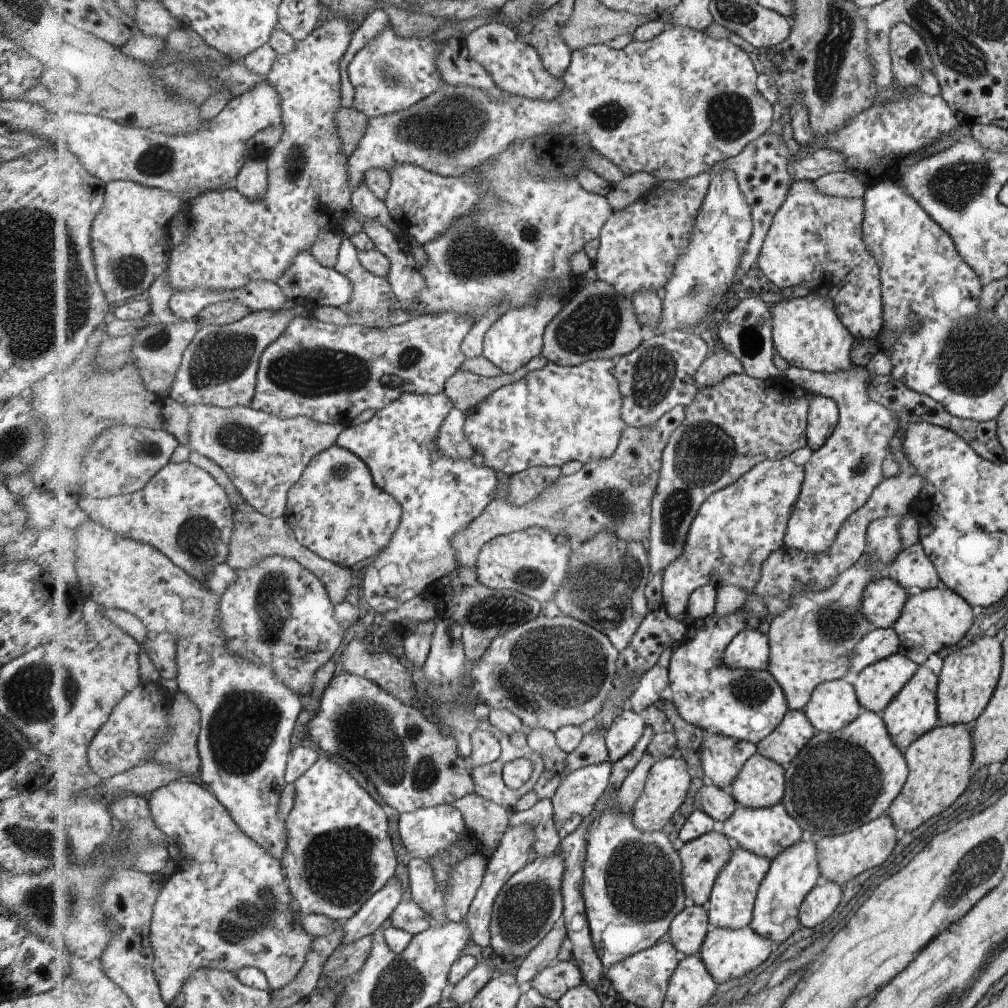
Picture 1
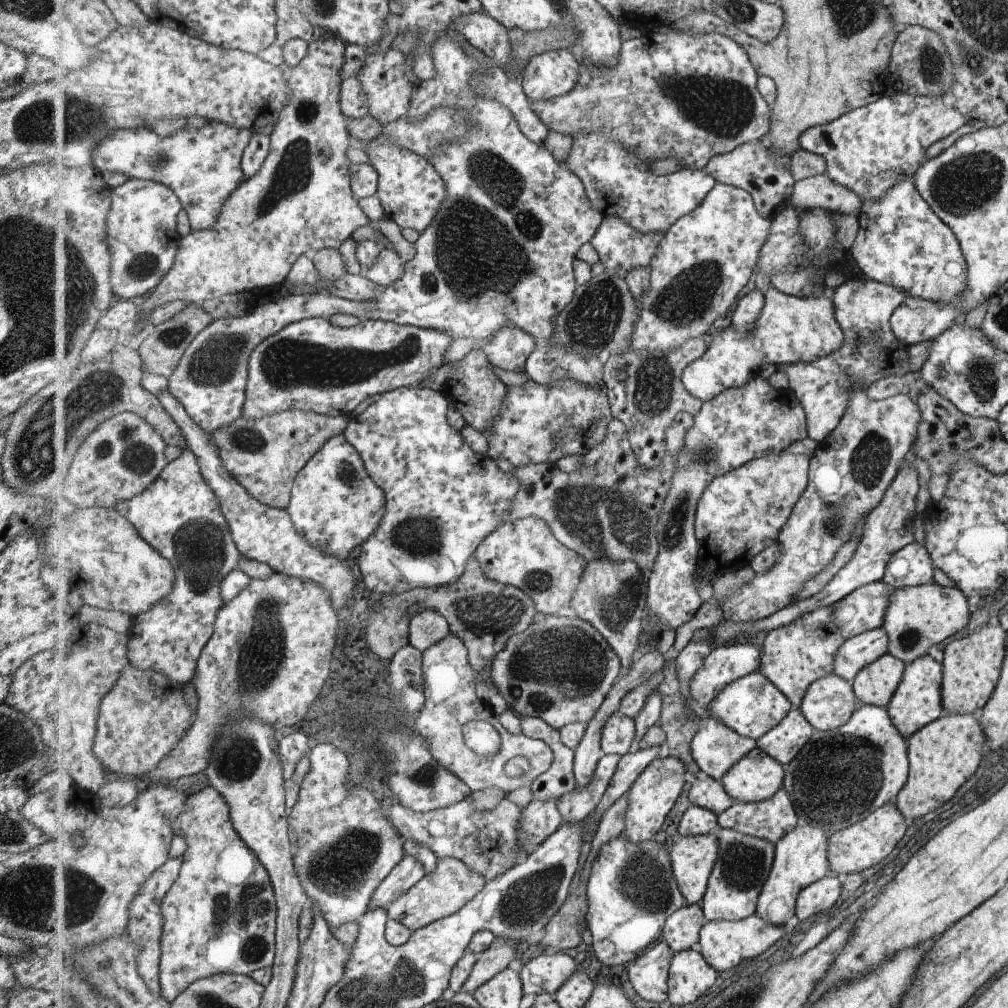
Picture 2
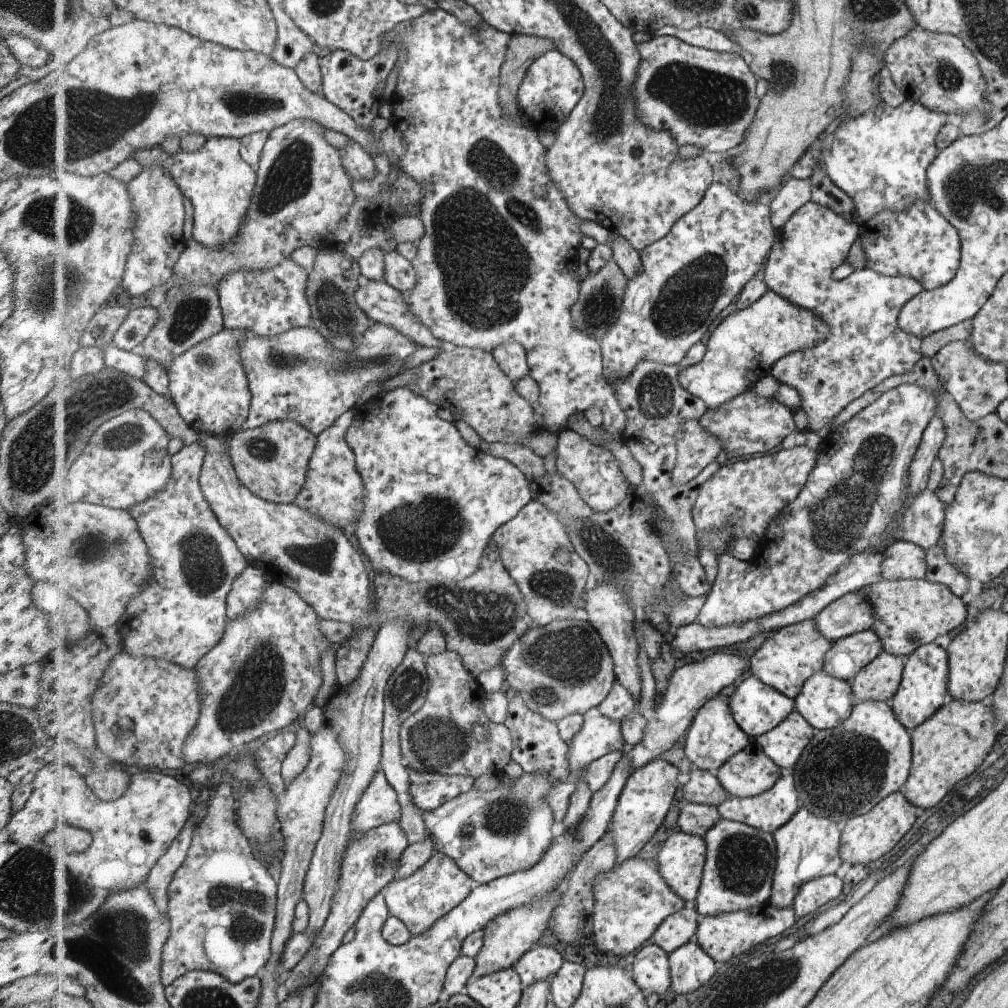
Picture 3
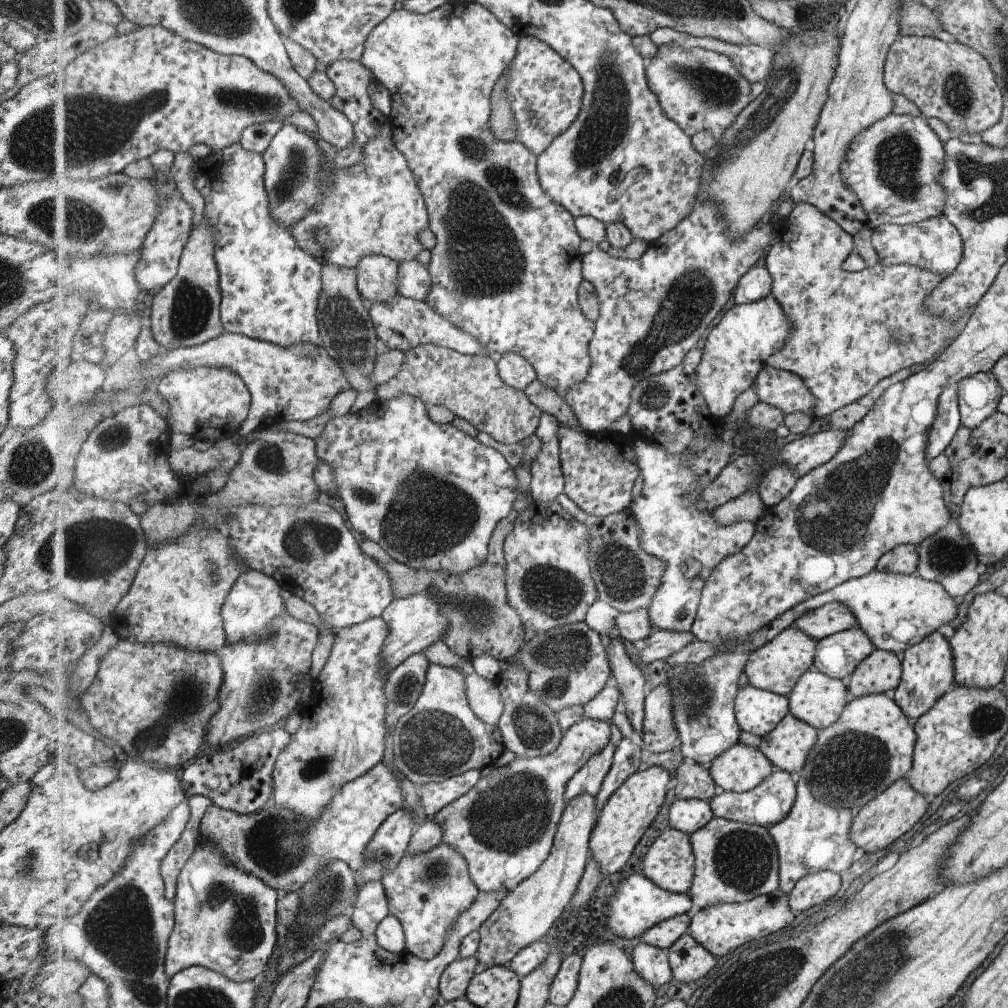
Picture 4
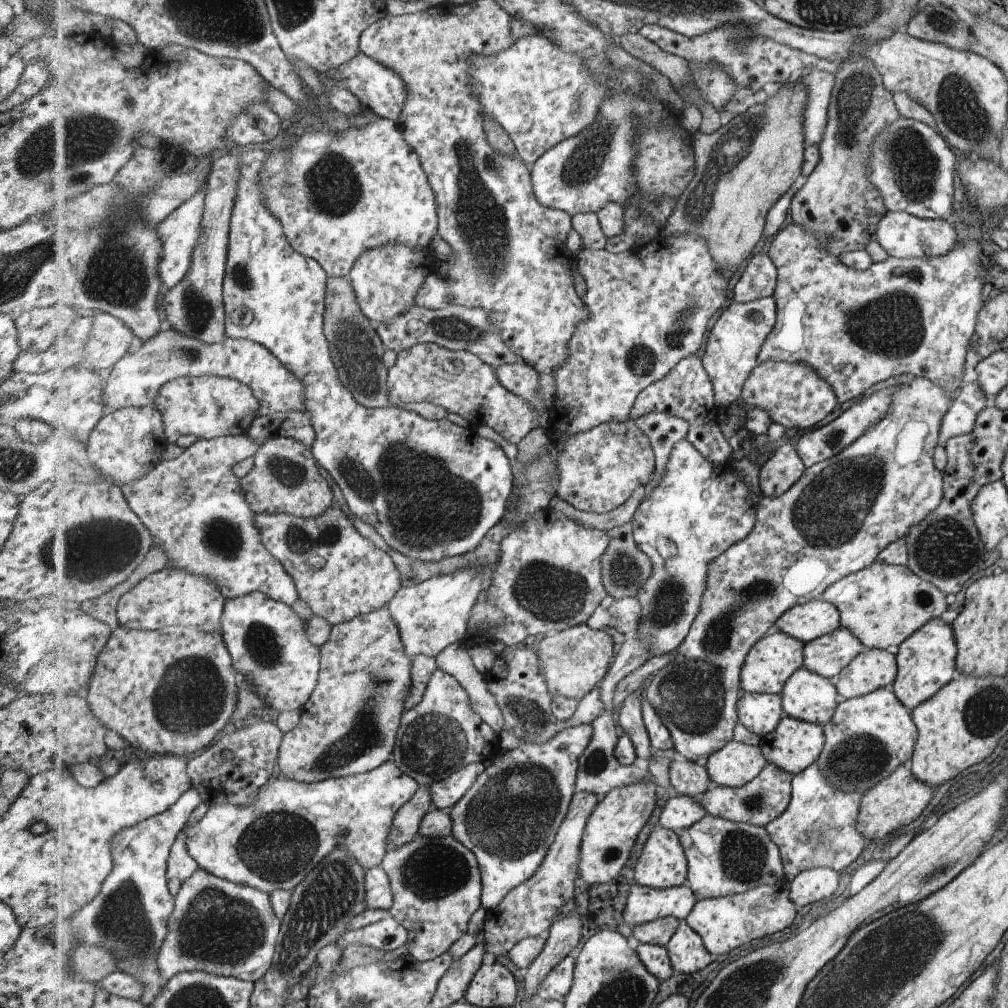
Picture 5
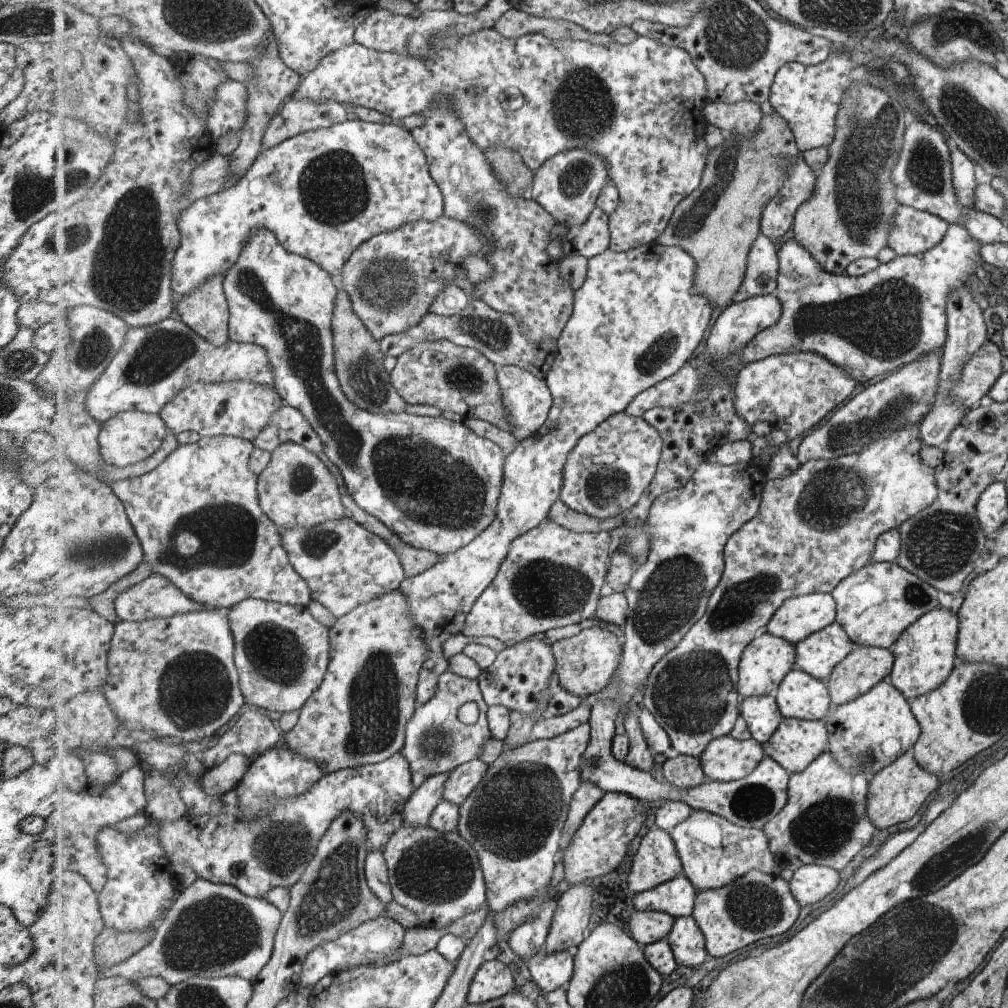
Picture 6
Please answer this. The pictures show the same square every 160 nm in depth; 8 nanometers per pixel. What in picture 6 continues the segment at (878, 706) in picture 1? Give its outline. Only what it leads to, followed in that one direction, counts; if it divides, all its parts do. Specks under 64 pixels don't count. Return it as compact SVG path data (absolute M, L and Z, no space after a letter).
M857 645L826 681L833 706L841 707L873 690L890 676L894 662L890 649Z

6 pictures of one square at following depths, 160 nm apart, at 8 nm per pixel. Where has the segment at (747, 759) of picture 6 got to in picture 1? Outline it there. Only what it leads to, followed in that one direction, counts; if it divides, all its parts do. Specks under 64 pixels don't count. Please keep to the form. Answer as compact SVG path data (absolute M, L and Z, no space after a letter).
M755 753L732 784L739 805L754 809L771 808L786 795L786 769L761 753Z

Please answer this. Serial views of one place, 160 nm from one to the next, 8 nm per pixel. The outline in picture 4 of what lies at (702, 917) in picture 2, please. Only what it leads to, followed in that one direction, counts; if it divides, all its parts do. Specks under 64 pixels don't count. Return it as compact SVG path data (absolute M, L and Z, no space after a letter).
M687 913L658 923L642 935L642 942L668 951L681 936L690 931L692 917Z

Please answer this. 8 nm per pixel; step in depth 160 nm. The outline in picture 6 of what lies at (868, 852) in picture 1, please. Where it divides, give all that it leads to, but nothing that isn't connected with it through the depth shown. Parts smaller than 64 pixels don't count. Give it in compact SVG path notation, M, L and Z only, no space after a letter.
M912 750L905 751L899 758L886 766L870 782L868 812L877 830L897 826L899 822L909 820L921 808L925 798L937 788L937 778L917 764Z

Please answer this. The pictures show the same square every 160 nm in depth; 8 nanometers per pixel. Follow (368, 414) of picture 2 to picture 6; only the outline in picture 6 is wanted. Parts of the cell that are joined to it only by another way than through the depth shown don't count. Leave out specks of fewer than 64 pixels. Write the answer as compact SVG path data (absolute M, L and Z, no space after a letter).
M263 229L255 231L250 236L250 243L247 243L246 247L243 247L238 262L234 264L234 267L224 278L224 289L230 304L230 340L240 343L255 343L267 349L271 366L274 368L276 388L282 396L282 400L286 404L298 408L309 419L309 422L311 422L313 428L321 437L324 444L324 454L336 465L344 480L347 492L365 512L379 517L379 520L382 520L383 524L386 524L393 532L396 532L407 544L418 549L437 553L442 557L449 556L460 548L471 544L473 540L483 534L494 523L498 515L498 502L501 498L505 482L506 458L508 457L508 450L506 448L500 447L499 444L490 438L479 436L479 433L476 433L470 425L452 421L443 416L426 417L408 412L389 414L369 412L367 409L361 409L358 404L355 404L342 389L342 384L336 372L336 350L334 347L333 330L333 318L338 290L335 288L333 280L331 280L331 274L329 276L329 273L314 260L287 250L281 244L276 232Z

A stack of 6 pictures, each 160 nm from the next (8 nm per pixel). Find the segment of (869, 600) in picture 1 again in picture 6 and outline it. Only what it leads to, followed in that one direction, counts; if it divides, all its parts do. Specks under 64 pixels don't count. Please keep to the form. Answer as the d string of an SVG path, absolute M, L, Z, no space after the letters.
M811 593L793 599L786 600L782 607L773 615L767 626L767 632L785 640L790 640L794 645L820 630L827 628L836 621L838 605L831 593Z

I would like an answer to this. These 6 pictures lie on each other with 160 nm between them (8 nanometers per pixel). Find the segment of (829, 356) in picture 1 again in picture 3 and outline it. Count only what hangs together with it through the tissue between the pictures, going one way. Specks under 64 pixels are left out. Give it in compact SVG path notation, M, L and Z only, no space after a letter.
M775 291L767 294L745 310L737 310L717 325L706 344L706 355L701 362L683 371L680 383L695 396L703 399L709 409L722 407L746 390L753 388L762 378L772 374L774 364L788 354L816 347L830 335L827 321L812 310L801 308Z

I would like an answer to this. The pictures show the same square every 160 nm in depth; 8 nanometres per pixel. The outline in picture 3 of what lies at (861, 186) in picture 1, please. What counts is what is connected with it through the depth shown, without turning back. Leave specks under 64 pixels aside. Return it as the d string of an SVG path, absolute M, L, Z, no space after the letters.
M788 177L778 188L777 196L769 205L772 208L772 221L778 230L782 229L789 219L802 206L813 198L810 179Z

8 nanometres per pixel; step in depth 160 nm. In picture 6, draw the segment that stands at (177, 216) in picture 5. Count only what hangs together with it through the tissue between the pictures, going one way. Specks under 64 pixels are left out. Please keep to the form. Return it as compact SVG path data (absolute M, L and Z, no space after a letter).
M352 116L344 123L298 134L273 148L263 151L258 156L256 163L234 187L223 189L220 193L191 203L178 218L178 227L182 234L182 240L174 256L174 291L177 294L181 294L181 296L189 295L197 287L203 286L207 279L214 279L215 275L223 275L225 278L226 274L234 267L234 264L238 262L243 247L246 247L246 244L250 243L250 236L255 231L261 231L263 229L276 232L281 244L292 253L297 253L298 255L303 255L308 259L314 260L321 268L325 269L331 275L333 274L333 276L342 276L347 261L364 242L371 240L378 234L394 231L423 219L436 221L444 215L444 204L444 194L435 182L434 177L431 176L430 164L426 157L426 152L423 152L420 144L415 140L412 131L406 130L405 127L396 121L390 122L389 124L370 123Z

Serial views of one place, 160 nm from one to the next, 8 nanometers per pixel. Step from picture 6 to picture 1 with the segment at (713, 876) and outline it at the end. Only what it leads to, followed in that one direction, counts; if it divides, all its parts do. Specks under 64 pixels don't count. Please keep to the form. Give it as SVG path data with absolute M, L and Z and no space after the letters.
M735 845L733 856L718 876L714 891L706 905L711 927L742 929L751 926L758 892L763 879L770 871L771 863L767 857L757 856L744 847Z

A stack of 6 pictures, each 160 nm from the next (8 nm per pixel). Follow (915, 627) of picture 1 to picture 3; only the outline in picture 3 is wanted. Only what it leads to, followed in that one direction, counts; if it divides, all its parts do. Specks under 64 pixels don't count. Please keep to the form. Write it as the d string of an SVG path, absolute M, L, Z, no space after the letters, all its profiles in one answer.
M883 578L863 591L867 592L871 604L874 604L875 622L872 629L878 633L879 638L883 641L884 650L895 653L902 658L910 655L917 647L932 642L935 636L941 636L941 634L955 630L965 620L965 604L961 602L961 597L957 598L945 585L932 583L925 578L899 579L898 581Z

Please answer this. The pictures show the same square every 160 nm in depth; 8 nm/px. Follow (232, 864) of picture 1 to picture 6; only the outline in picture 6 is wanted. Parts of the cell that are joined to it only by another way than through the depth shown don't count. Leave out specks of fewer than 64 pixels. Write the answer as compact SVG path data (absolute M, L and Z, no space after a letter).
M198 878L189 888L178 893L173 906L166 912L151 942L124 963L103 970L104 976L125 978L132 982L147 977L164 977L171 985L194 976L240 976L255 982L259 973L274 955L274 942L282 926L283 913L266 897L250 897L229 883L216 883Z

